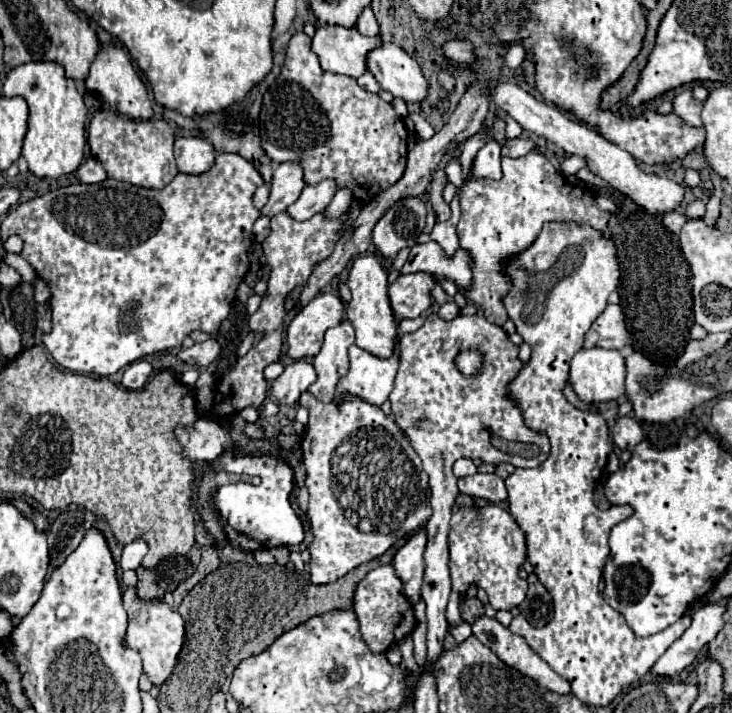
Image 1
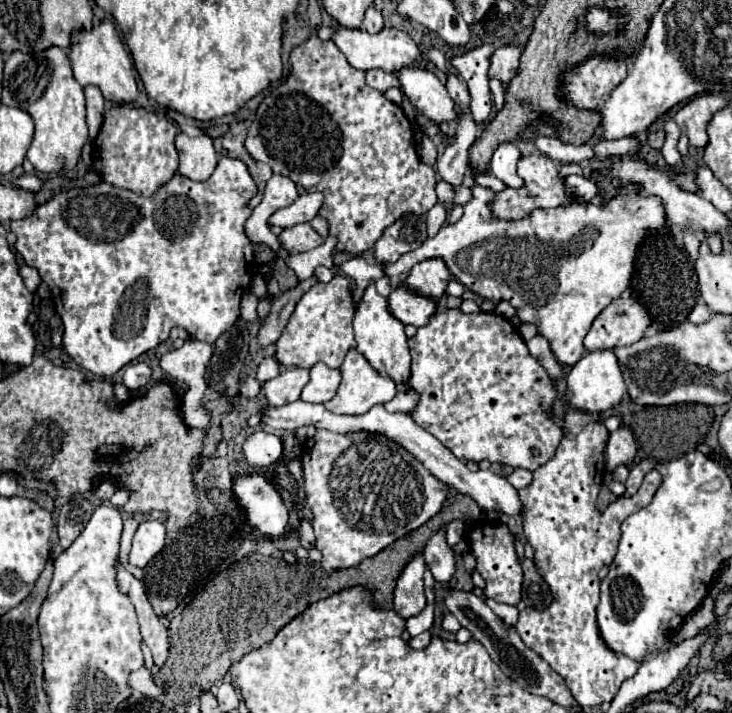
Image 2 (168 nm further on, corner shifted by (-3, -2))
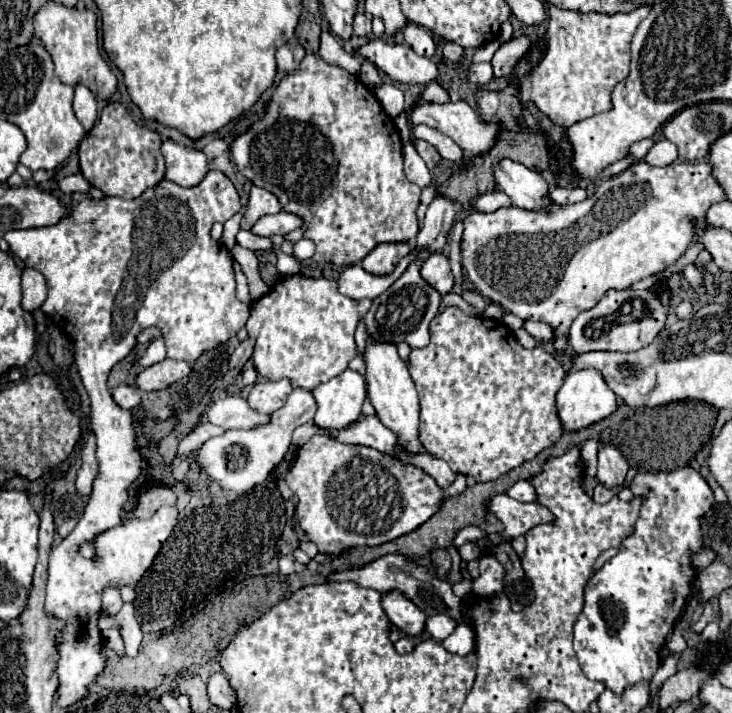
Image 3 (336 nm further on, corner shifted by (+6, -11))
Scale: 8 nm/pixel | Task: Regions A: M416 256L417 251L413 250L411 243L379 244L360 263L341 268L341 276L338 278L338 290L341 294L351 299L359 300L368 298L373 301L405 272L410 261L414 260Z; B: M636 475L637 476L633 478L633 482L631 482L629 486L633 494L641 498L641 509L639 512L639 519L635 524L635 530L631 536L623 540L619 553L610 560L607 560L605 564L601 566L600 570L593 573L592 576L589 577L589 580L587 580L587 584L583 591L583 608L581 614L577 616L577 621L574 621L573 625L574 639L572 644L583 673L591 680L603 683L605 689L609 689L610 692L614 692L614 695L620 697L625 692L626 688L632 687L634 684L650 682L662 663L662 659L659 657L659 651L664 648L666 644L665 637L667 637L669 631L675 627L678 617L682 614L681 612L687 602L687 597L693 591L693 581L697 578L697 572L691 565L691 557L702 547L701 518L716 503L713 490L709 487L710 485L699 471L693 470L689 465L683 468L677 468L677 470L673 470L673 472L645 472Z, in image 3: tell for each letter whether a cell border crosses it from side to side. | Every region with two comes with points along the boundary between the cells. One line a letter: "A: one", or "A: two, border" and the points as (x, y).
A: two, border (413, 250), (385, 275), (370, 273), (359, 264)
B: one

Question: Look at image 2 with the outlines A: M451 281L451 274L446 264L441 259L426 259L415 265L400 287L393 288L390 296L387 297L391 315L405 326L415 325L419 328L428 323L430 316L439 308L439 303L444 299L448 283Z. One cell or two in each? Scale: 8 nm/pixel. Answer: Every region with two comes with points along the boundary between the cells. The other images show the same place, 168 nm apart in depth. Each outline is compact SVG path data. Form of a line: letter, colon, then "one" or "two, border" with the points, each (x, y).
A: two, border (403, 283), (411, 292), (438, 303)

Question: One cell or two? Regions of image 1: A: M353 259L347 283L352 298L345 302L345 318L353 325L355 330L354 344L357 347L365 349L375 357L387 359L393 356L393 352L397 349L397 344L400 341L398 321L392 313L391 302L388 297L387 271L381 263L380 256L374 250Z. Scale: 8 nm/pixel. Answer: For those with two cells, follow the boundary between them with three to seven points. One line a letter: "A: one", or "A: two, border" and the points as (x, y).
A: one

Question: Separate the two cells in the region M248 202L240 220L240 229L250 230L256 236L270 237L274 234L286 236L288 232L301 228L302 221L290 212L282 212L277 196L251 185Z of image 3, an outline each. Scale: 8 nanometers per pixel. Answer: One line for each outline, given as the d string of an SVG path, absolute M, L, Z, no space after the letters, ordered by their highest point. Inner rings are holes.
M251 185L248 196L248 202L240 220L240 229L242 230L251 231L251 227L261 216L282 211L281 203L279 203L277 196L265 190L265 188Z
M277 212L271 215L261 216L257 222L251 227L251 231L256 236L270 237L274 234L286 236L288 232L301 228L302 221L298 216L290 214L290 212Z

